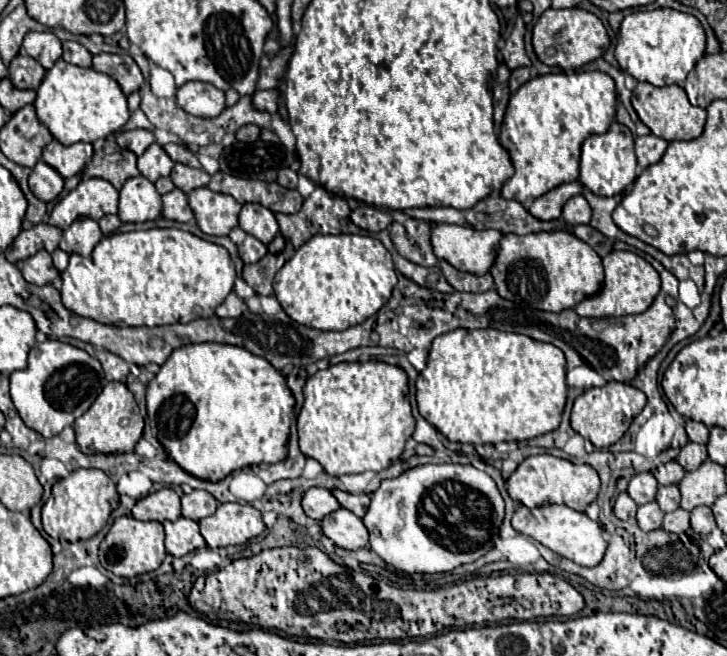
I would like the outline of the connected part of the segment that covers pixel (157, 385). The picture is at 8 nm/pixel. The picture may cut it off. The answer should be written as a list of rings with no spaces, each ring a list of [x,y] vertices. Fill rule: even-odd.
[[[191,344],[173,350],[157,376],[147,386],[147,416],[155,438],[167,454],[191,476],[219,482],[233,470],[251,464],[275,464],[287,458],[289,426],[295,398],[279,370],[249,350],[227,344]]]

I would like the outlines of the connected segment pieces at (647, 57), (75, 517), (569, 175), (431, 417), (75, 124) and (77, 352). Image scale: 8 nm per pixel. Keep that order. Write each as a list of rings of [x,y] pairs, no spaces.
[[[673,8],[639,10],[621,22],[621,34],[615,48],[615,58],[623,72],[631,74],[639,82],[653,86],[677,84],[683,86],[687,74],[705,56],[705,30],[701,22]]]
[[[95,468],[73,470],[69,478],[63,478],[53,486],[51,498],[43,505],[41,513],[43,529],[51,538],[65,538],[69,542],[87,540],[107,524],[117,502],[119,494],[115,490],[115,484],[103,470]]]
[[[569,70],[543,74],[525,82],[509,100],[501,126],[501,144],[509,150],[515,174],[503,184],[501,196],[521,204],[579,178],[579,148],[591,134],[607,132],[615,120],[615,82],[605,72]]]
[[[457,328],[433,340],[427,368],[417,378],[417,406],[421,416],[443,436],[463,444],[497,444],[509,440],[529,440],[553,432],[561,424],[567,400],[565,354],[547,342],[493,328]]]
[[[57,60],[55,66],[45,74],[35,98],[37,118],[49,128],[53,138],[61,144],[95,142],[107,138],[111,132],[121,130],[129,120],[127,98],[119,84],[93,68],[81,68],[65,60]]]
[[[47,340],[29,352],[25,370],[11,374],[11,400],[29,428],[51,438],[85,414],[105,384],[107,380],[97,358],[71,344]]]

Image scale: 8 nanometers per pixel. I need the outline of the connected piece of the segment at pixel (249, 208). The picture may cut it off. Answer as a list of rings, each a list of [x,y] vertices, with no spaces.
[[[243,204],[243,210],[239,214],[239,228],[263,244],[269,244],[279,232],[273,212],[261,204]]]

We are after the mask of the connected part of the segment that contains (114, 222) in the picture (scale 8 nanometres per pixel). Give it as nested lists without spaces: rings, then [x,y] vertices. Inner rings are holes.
[[[103,216],[103,218],[99,220],[99,228],[101,228],[101,232],[103,232],[105,236],[107,236],[107,234],[113,234],[119,226],[121,226],[119,216]]]

